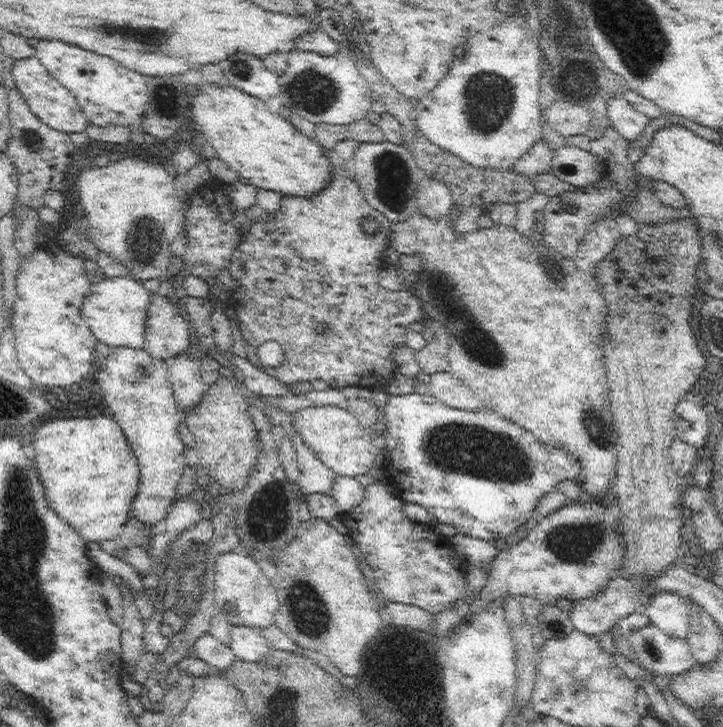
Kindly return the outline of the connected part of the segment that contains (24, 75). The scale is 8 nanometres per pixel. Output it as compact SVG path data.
M37 57L16 60L12 73L15 84L28 101L30 108L44 124L65 133L83 133L88 128L89 120L87 114L84 114L83 107L80 106L79 99L67 86L54 78Z

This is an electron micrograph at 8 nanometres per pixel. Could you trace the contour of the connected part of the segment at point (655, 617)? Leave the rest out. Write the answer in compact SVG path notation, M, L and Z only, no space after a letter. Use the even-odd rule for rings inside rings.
M661 591L646 607L645 613L654 627L667 635L687 638L690 619L689 606L685 597L678 592Z

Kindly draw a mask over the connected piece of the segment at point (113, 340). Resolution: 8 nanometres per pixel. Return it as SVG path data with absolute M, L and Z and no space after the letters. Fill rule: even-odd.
M106 277L94 284L94 292L84 304L84 318L88 318L88 325L100 342L108 346L145 346L155 294L146 290L143 283L135 277Z

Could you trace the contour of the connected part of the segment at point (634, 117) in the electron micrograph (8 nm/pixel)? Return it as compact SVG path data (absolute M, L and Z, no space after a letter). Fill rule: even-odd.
M623 96L608 100L607 116L611 126L629 142L640 138L648 130L652 121L644 113L634 109Z

